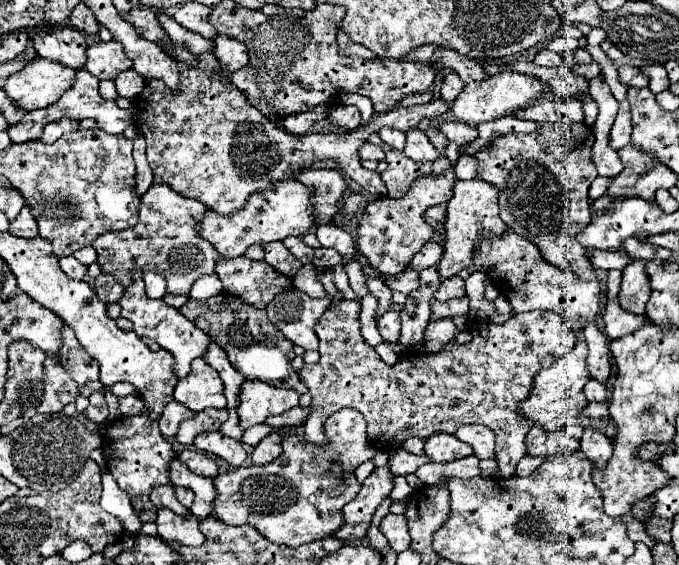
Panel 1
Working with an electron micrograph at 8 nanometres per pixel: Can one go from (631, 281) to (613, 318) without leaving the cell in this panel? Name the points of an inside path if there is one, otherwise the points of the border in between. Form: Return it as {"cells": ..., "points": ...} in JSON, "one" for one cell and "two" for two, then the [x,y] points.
{"cells":"two","points":[[622,272],[621,289],[618,293],[620,307],[622,307],[622,309],[625,309],[626,311],[629,311],[630,313],[645,314]]}

